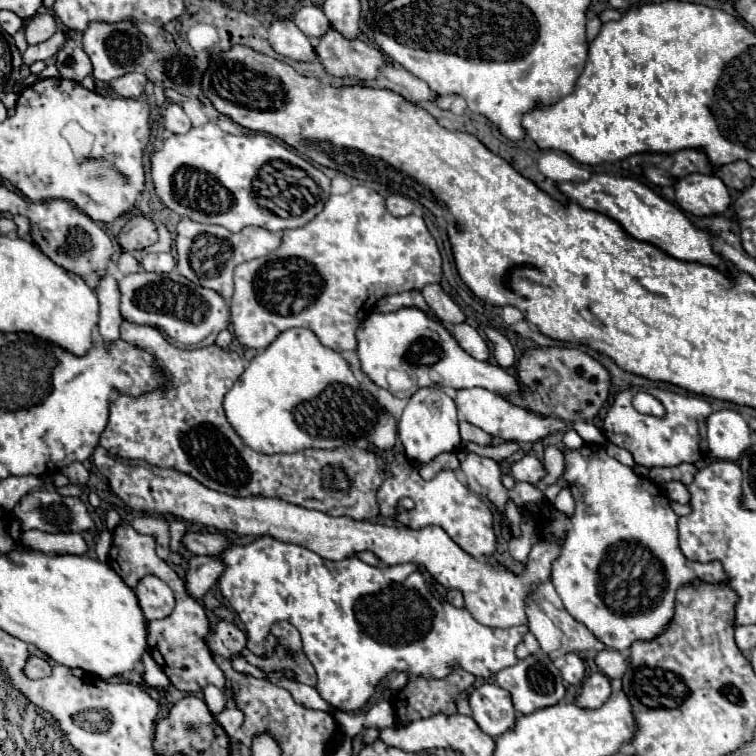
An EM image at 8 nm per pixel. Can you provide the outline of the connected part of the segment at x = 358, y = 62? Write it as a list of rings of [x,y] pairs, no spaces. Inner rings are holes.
[[[331,28],[315,40],[315,54],[331,76],[369,80],[375,78],[377,70],[385,64],[385,58],[377,48],[361,40],[343,38],[343,34]]]

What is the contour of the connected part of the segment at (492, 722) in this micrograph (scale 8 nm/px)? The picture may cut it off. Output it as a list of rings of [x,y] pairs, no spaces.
[[[487,682],[479,688],[473,688],[469,692],[469,704],[473,710],[473,720],[491,738],[497,738],[499,734],[513,728],[515,708],[511,694],[497,684]]]

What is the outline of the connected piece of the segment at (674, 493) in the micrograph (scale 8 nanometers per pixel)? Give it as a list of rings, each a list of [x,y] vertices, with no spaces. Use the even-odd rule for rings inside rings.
[[[665,482],[665,484],[663,484],[663,490],[665,490],[665,494],[667,494],[671,500],[677,500],[677,502],[681,502],[681,504],[687,504],[687,502],[689,502],[687,486],[681,484],[681,482]]]

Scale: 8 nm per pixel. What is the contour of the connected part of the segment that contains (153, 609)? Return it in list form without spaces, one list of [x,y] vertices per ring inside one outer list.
[[[155,576],[143,578],[139,582],[139,586],[135,588],[135,596],[139,600],[139,606],[141,606],[143,616],[145,616],[147,622],[169,616],[173,606],[175,606],[171,588]]]

